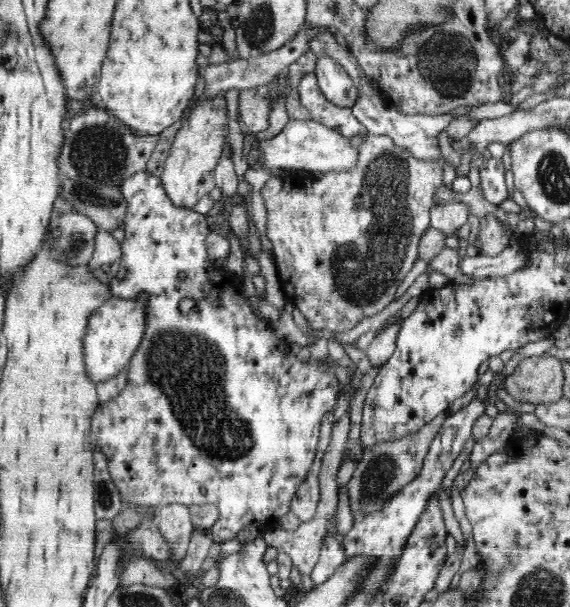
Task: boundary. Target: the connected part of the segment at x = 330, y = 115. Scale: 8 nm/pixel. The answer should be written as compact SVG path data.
M315 72L302 77L298 85L298 93L302 105L317 123L326 125L348 138L355 134L362 134L362 136L369 134L368 129L355 119L350 108L339 107L324 96L324 92L317 84Z

